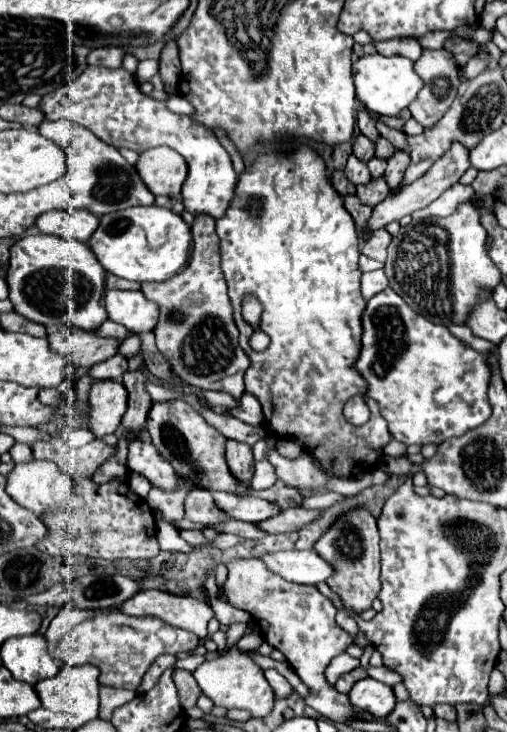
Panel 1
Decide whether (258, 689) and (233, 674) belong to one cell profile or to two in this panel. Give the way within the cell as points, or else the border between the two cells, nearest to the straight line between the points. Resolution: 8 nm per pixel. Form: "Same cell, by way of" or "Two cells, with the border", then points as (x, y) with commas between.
Same cell, by way of (261, 684)

